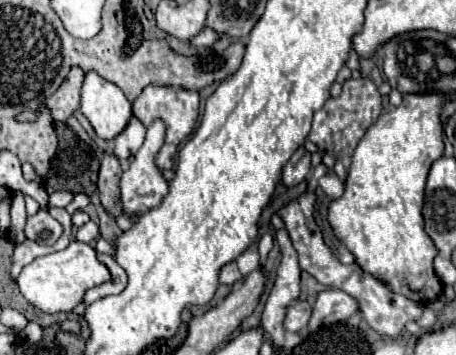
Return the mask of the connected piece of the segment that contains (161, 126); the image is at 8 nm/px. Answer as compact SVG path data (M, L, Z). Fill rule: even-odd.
M155 119L153 125L147 129L147 137L145 143L141 145L141 149L135 153L133 163L127 165L123 177L121 177L121 203L123 203L123 211L125 213L145 213L153 207L157 207L157 203L161 203L161 199L167 195L169 191L169 183L163 177L161 169L155 165L155 157L161 151L163 143L165 143L165 123L161 119Z

